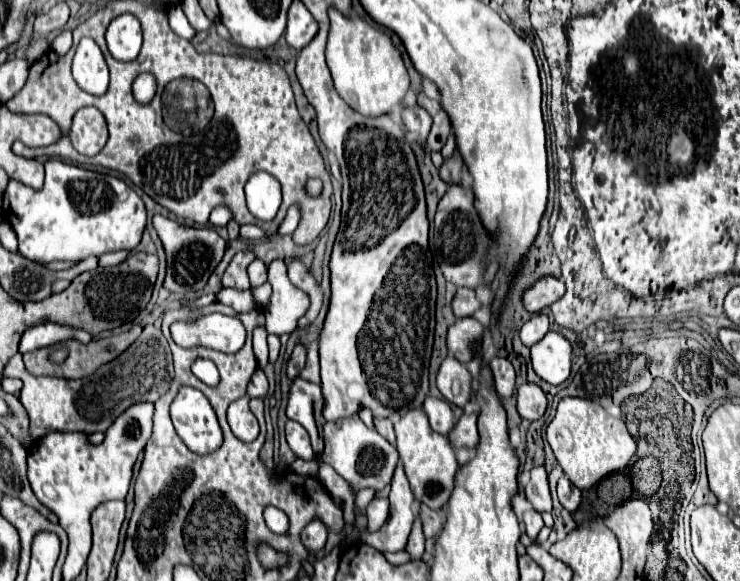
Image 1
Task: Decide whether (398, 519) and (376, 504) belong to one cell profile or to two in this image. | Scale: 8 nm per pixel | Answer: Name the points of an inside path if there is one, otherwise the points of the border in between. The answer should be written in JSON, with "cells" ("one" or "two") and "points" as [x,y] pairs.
{"cells":"two","points":[[366,527],[370,531],[380,530],[383,527],[383,524],[385,524],[385,522],[389,519],[390,500],[387,497]]}

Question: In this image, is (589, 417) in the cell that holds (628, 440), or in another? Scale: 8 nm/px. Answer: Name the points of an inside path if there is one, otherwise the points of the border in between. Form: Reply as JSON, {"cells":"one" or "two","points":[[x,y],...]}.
{"cells":"one","points":[[606,433]]}

